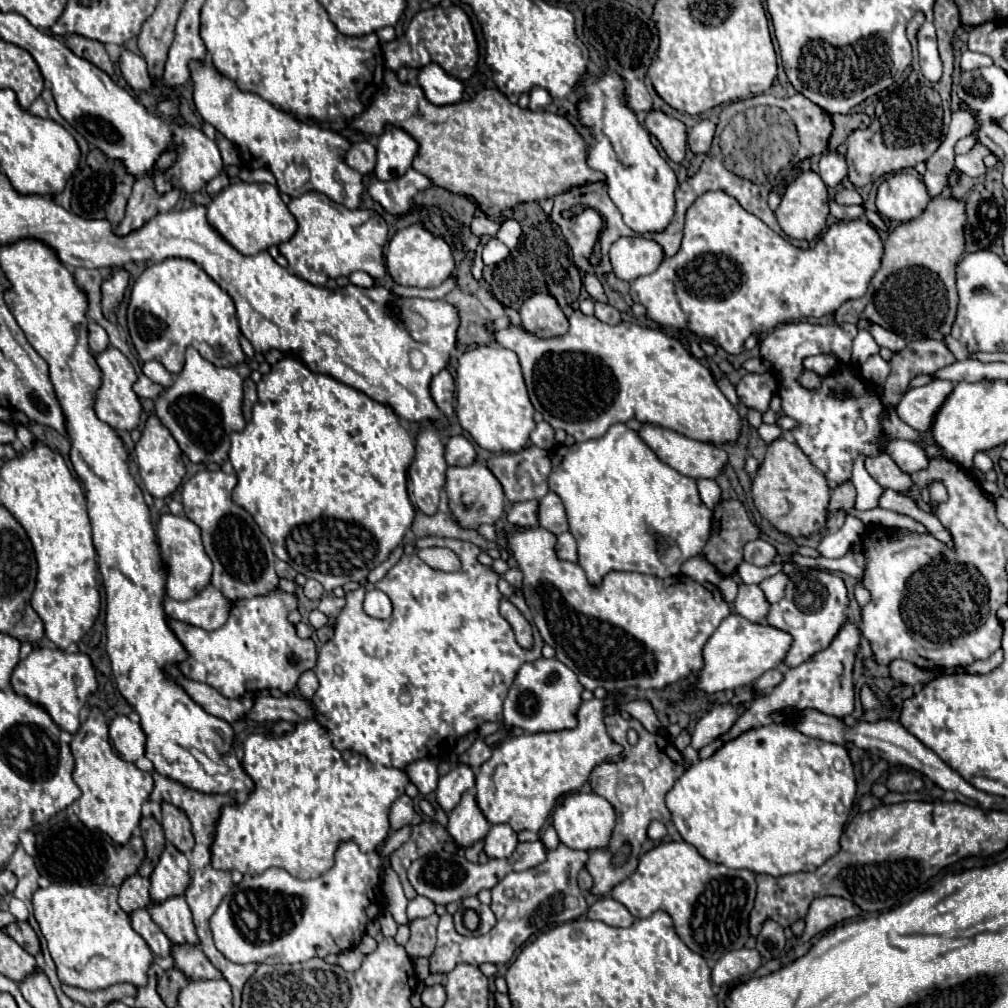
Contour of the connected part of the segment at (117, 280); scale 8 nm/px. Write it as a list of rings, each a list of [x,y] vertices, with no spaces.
[[[118,268],[118,270],[112,270],[108,278],[104,278],[102,282],[102,314],[106,320],[110,320],[118,306],[122,304],[122,298],[124,298],[124,292],[128,288],[128,280],[130,280],[130,274],[126,268]]]

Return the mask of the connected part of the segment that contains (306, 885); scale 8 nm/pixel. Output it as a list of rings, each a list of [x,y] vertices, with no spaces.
[[[344,842],[334,852],[334,866],[330,870],[326,870],[324,874],[320,874],[318,878],[314,878],[314,880],[298,880],[298,878],[290,876],[286,870],[282,870],[282,868],[270,868],[264,874],[258,874],[258,876],[244,876],[242,882],[236,884],[224,896],[224,900],[220,902],[220,906],[216,908],[216,912],[210,918],[210,930],[212,930],[212,936],[214,936],[214,944],[222,952],[224,958],[228,958],[230,962],[238,962],[238,964],[250,964],[250,962],[254,962],[254,964],[260,964],[260,962],[264,962],[264,964],[280,964],[280,962],[282,964],[296,964],[296,962],[306,962],[306,960],[310,960],[314,956],[326,958],[328,954],[340,954],[342,950],[354,948],[354,946],[360,944],[360,940],[364,936],[366,922],[380,914],[380,900],[378,900],[380,868],[382,868],[382,860],[380,860],[378,852],[360,852],[360,848],[354,842]]]

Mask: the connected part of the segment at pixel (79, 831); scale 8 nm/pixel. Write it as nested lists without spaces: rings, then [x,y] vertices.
[[[66,812],[50,818],[44,824],[32,828],[36,834],[36,866],[40,876],[54,884],[104,884],[104,886],[120,886],[126,876],[136,874],[138,866],[144,860],[144,842],[138,832],[132,834],[128,844],[114,846],[110,838],[102,832],[88,830],[76,818],[68,818]]]

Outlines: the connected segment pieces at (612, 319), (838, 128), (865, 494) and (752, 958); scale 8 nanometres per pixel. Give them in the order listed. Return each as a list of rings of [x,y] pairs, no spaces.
[[[596,302],[596,314],[594,314],[594,316],[596,316],[598,320],[606,322],[606,324],[612,324],[612,326],[616,326],[618,322],[622,322],[620,312],[618,312],[614,306],[604,304],[604,302]]]
[[[834,114],[832,116],[832,122],[834,122],[834,132],[830,136],[830,142],[828,142],[828,150],[830,152],[836,152],[836,148],[846,142],[846,138],[854,132],[854,130],[860,130],[860,128],[866,128],[870,126],[870,118],[866,114]]]
[[[860,455],[854,461],[852,476],[852,484],[856,488],[855,508],[860,510],[870,510],[878,506],[880,494],[884,492],[882,486],[878,486],[878,482],[872,478],[865,469],[865,456]]]
[[[750,948],[732,950],[732,952],[724,954],[712,968],[712,982],[714,982],[714,986],[734,982],[746,974],[756,972],[758,966],[760,966],[758,950],[750,950]]]

